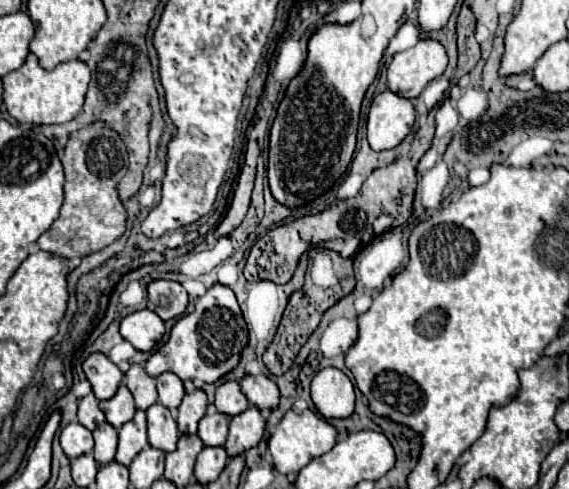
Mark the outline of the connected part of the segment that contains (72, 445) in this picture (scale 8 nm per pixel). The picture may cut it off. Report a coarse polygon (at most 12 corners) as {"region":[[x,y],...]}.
{"region":[[70,423],[60,433],[68,459],[90,455],[92,433],[80,423]]}

